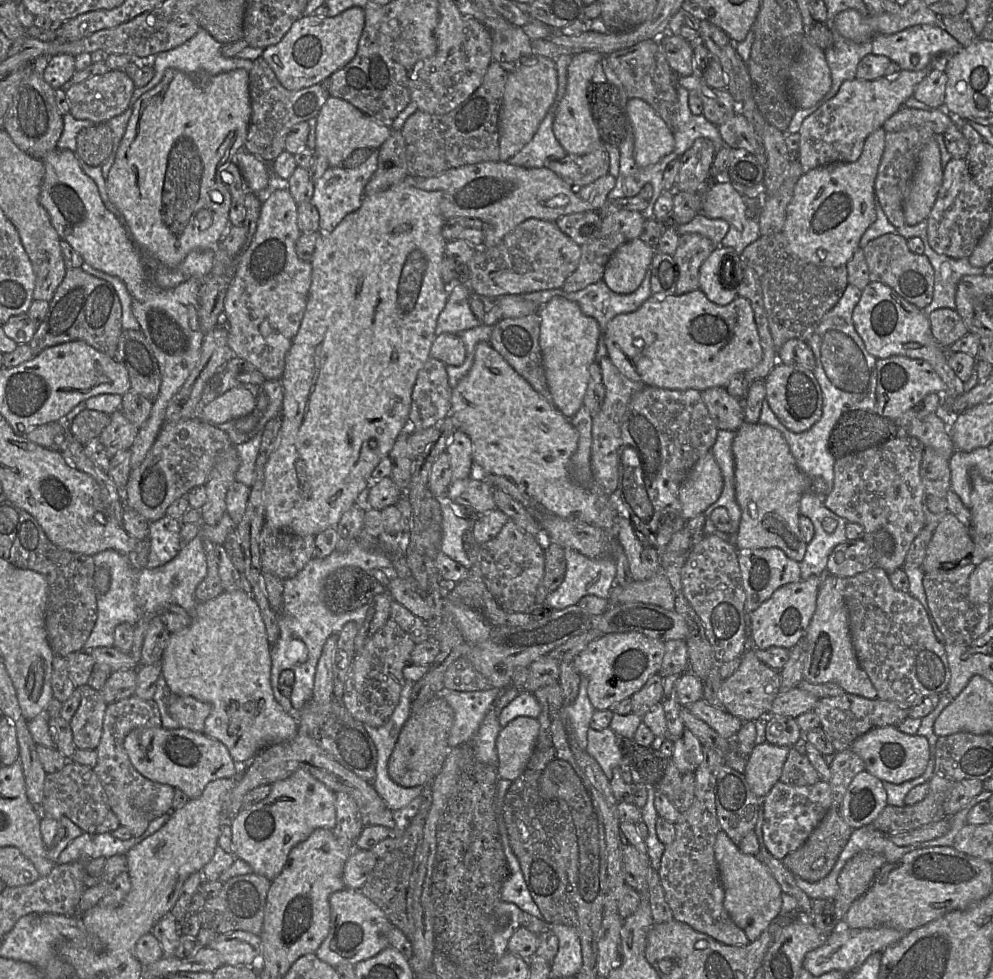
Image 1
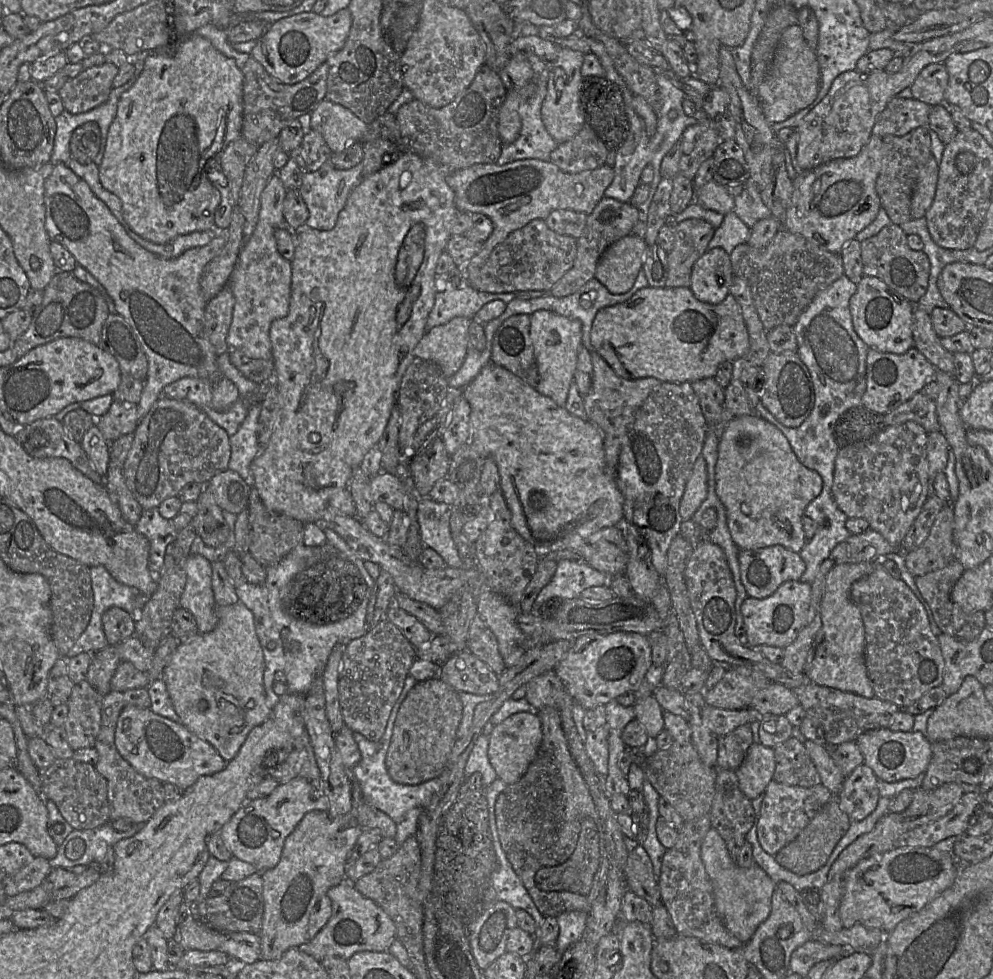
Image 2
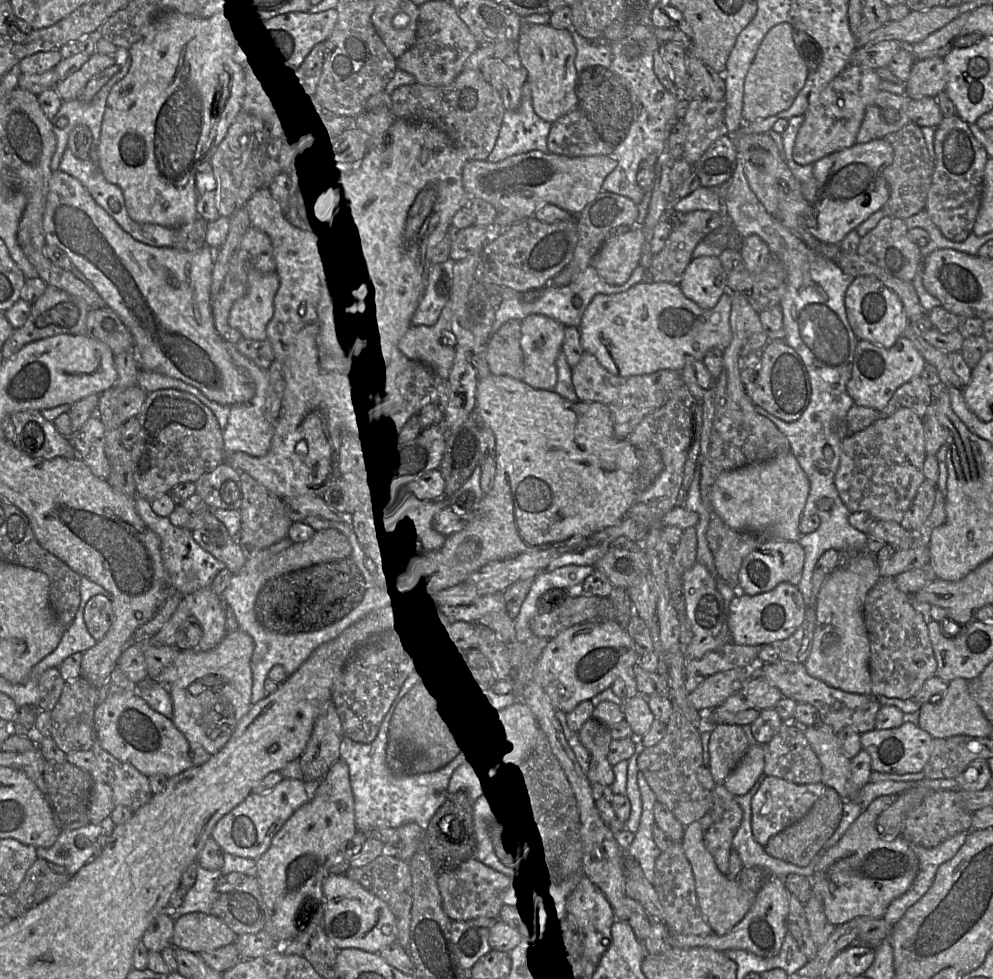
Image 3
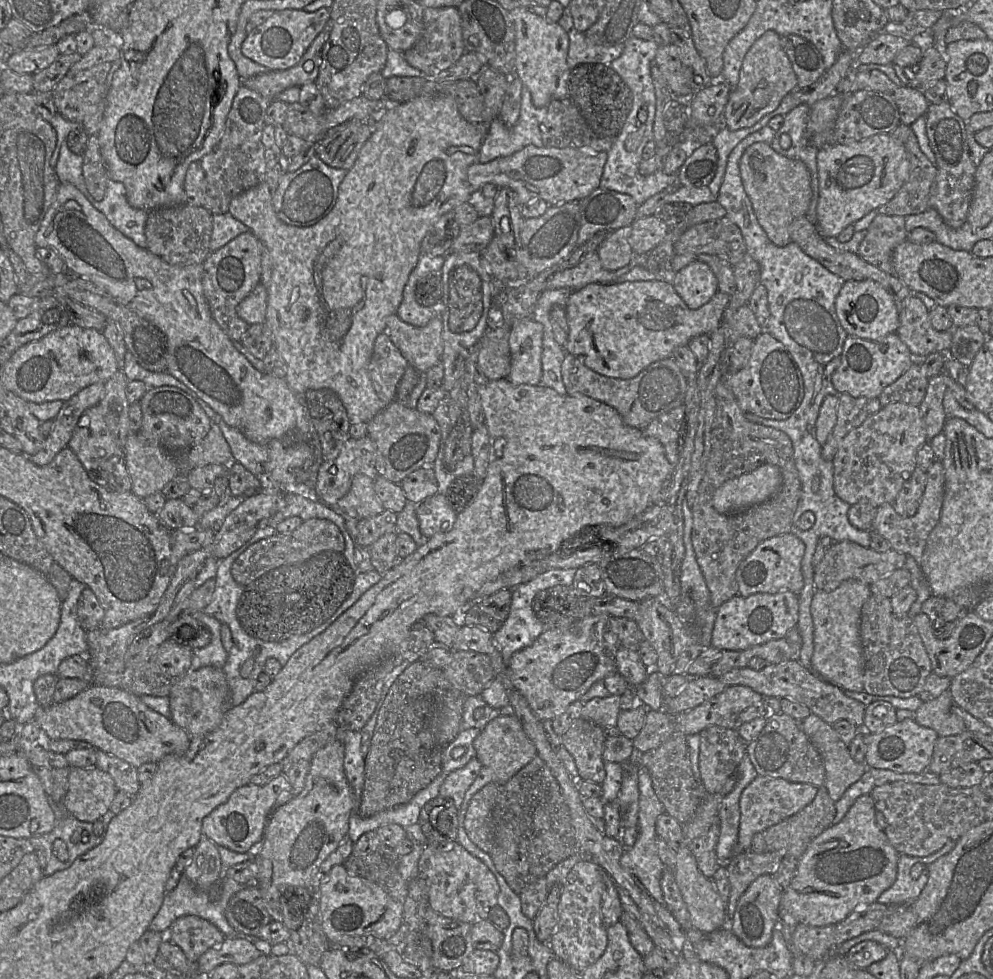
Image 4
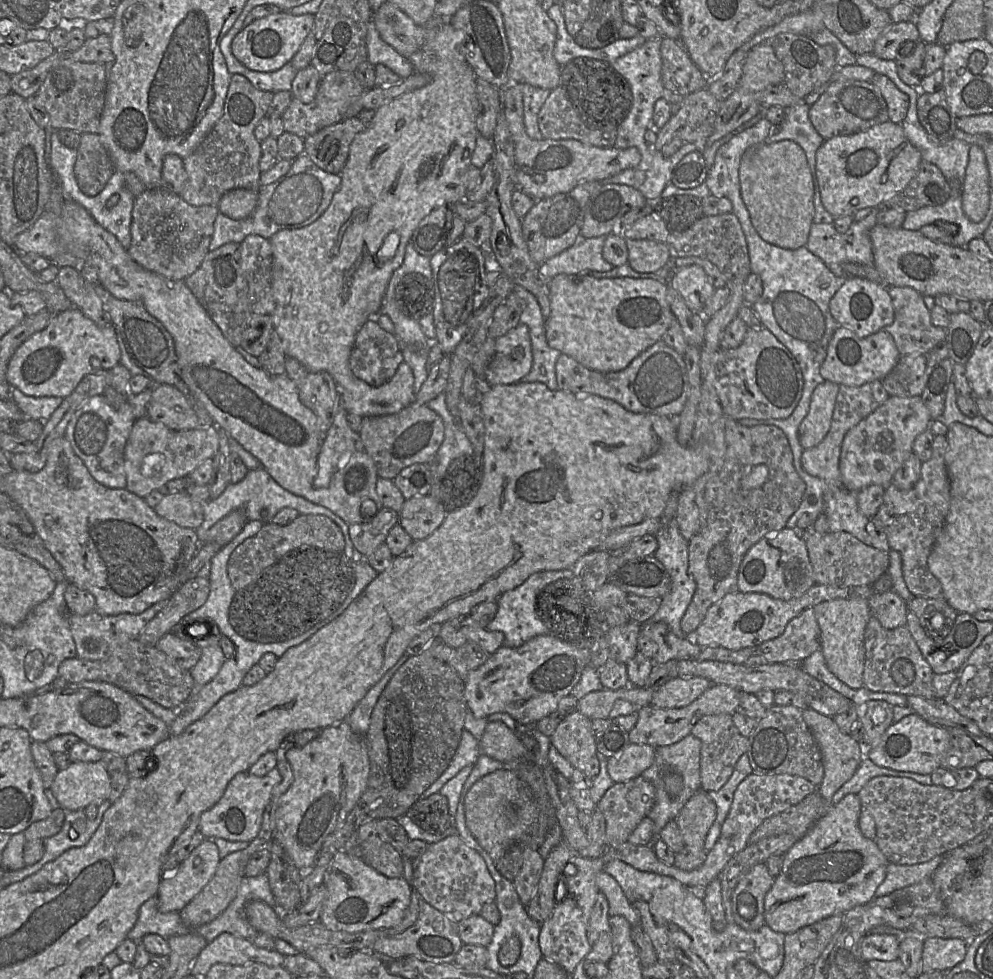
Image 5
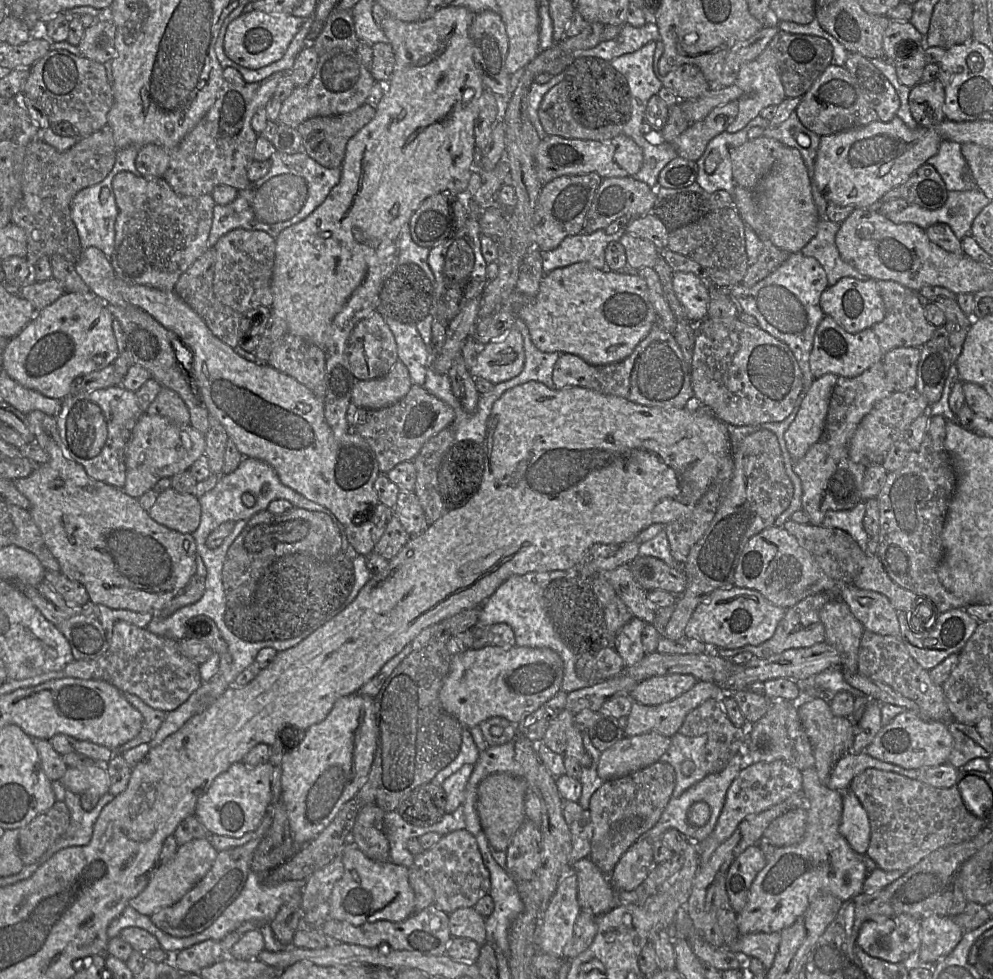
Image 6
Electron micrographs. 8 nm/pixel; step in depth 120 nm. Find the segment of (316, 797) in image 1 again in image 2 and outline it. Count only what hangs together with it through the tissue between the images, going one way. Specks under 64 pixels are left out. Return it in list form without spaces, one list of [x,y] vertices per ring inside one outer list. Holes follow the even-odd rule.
[[[305,778],[280,783],[267,797],[249,800],[219,830],[232,856],[252,864],[257,872],[274,868],[280,861],[284,842],[310,811],[329,811],[329,800]]]

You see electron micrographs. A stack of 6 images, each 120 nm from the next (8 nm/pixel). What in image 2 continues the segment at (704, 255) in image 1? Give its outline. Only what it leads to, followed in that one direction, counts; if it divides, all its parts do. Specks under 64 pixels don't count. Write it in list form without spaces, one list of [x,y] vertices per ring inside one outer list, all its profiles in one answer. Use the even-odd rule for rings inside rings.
[[[695,218],[684,220],[674,227],[674,247],[667,254],[666,287],[690,287],[692,268],[707,252],[714,232],[712,225]]]

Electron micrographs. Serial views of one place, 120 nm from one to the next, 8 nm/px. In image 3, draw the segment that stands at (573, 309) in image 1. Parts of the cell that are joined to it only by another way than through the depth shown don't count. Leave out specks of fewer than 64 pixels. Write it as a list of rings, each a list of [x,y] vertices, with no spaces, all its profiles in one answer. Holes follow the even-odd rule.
[[[531,314],[521,321],[520,345],[524,356],[525,375],[522,381],[535,389],[552,390],[557,384],[556,359],[562,352],[565,325],[553,318]]]

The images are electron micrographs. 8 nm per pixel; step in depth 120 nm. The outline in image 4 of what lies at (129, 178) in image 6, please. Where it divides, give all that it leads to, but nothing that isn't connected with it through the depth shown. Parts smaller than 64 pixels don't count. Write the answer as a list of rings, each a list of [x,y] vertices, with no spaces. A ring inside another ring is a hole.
[[[189,203],[151,210],[145,224],[146,248],[170,265],[202,264],[211,252],[212,219],[206,208]]]

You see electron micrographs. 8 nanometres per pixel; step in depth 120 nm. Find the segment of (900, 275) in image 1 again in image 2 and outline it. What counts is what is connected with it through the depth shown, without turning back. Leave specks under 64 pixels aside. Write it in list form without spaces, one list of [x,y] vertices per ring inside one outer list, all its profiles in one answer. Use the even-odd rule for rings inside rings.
[[[890,223],[860,244],[864,275],[879,278],[905,299],[917,304],[928,289],[930,262],[922,250],[916,251],[909,247],[903,229]]]

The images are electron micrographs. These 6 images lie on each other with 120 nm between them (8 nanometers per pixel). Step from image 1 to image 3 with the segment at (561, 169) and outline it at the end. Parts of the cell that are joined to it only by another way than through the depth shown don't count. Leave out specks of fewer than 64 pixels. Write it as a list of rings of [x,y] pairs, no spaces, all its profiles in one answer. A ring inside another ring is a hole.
[[[579,108],[551,124],[547,146],[549,152],[570,158],[611,156],[613,152],[613,147],[601,139]]]

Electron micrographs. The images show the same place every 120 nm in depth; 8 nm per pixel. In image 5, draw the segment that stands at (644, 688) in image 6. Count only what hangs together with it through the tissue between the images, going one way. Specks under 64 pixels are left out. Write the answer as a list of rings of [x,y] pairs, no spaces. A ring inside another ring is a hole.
[[[677,676],[654,691],[650,705],[659,708],[681,708],[696,700],[711,685],[712,683],[703,677]]]

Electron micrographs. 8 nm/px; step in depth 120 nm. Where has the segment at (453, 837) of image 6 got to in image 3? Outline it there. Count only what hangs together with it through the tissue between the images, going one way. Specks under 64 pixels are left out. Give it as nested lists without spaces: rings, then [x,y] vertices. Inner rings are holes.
[[[469,858],[458,867],[441,871],[437,877],[445,913],[456,921],[468,921],[477,918],[498,918],[503,905],[499,896],[505,893],[504,881],[476,859]]]

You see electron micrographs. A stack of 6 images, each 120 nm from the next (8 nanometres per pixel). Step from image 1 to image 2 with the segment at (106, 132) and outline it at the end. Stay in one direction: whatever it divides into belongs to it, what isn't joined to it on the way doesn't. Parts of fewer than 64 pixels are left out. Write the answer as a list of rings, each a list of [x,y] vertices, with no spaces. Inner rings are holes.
[[[86,122],[77,127],[70,139],[70,151],[81,164],[94,162],[100,150],[101,131],[96,122]]]

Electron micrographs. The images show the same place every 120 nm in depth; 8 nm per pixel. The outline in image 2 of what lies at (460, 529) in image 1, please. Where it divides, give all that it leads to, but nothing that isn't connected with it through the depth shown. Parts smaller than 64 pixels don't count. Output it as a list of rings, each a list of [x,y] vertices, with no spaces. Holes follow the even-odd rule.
[[[429,497],[419,501],[417,520],[421,541],[425,547],[435,550],[448,567],[462,568],[462,560],[451,535],[450,504],[436,502]]]

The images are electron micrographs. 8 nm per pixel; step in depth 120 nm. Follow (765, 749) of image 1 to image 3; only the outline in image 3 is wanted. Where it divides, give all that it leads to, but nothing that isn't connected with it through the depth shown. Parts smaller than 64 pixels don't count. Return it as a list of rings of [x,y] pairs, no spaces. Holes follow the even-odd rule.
[[[751,743],[738,766],[724,782],[724,787],[734,796],[746,794],[763,775],[764,746]]]

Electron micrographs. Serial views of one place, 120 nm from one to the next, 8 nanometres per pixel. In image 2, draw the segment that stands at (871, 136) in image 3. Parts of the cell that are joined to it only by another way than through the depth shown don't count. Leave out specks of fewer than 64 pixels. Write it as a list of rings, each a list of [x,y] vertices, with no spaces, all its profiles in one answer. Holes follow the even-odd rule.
[[[892,98],[876,118],[872,135],[903,136],[918,127],[927,127],[932,106],[914,98]]]

